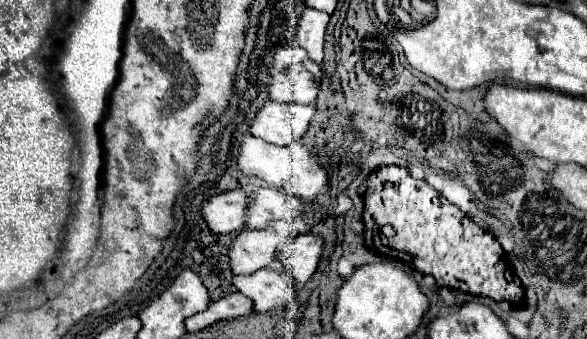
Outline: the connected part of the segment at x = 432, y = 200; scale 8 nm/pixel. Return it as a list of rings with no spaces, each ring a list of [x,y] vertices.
[[[380,166],[366,180],[364,192],[364,244],[372,246],[372,236],[380,234],[384,224],[394,228],[392,238],[384,238],[384,244],[392,250],[406,252],[412,258],[414,270],[436,278],[438,286],[464,290],[476,296],[488,296],[492,300],[508,300],[518,304],[524,288],[514,282],[512,268],[506,264],[504,250],[492,232],[486,232],[470,216],[460,212],[454,204],[442,198],[424,180],[414,180],[400,166]]]

